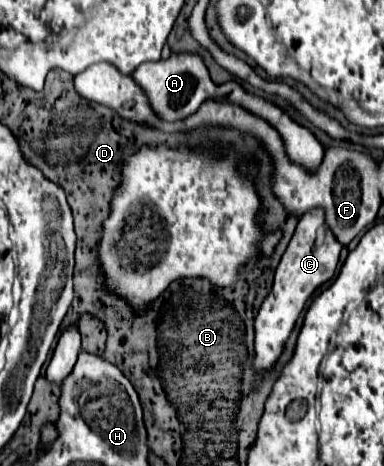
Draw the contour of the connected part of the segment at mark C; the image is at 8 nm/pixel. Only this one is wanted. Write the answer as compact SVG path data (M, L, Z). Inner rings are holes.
M319 209L309 211L297 223L297 229L289 241L289 247L277 265L273 287L255 317L253 369L255 369L259 381L263 379L259 371L273 369L277 365L279 357L283 355L285 343L293 333L295 323L297 323L307 299L315 293L317 287L321 287L325 281L329 281L335 275L341 249L343 247L337 243L337 239L333 237L333 233L327 229L327 225L323 221L323 211L319 211Z

